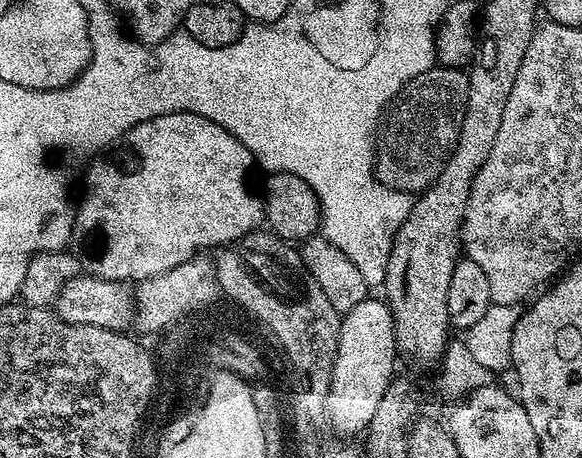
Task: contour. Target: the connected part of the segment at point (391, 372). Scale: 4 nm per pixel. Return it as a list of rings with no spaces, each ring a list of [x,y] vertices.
[[[382,299],[356,303],[356,307],[342,317],[336,359],[332,363],[330,393],[324,402],[324,408],[333,413],[334,423],[345,435],[361,434],[370,428],[372,415],[376,415],[376,407],[380,407],[384,391],[388,391],[396,376],[394,357],[394,320],[389,305]]]

